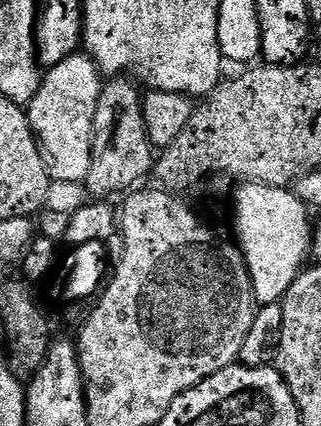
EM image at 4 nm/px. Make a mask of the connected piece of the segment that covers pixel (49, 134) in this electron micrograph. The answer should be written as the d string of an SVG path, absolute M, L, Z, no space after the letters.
M87 55L79 56L66 57L50 66L55 73L47 69L42 74L41 79L47 82L47 85L39 82L37 87L42 89L43 93L35 89L34 94L38 95L39 101L31 97L30 101L34 103L35 109L27 105L25 112L32 129L39 129L38 138L48 145L48 152L57 157L57 161L53 163L55 176L63 180L77 177L84 182L90 167L91 144L95 138L95 112L104 82L99 81L101 73L95 62Z

